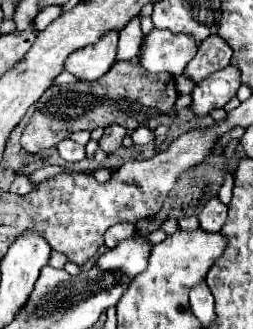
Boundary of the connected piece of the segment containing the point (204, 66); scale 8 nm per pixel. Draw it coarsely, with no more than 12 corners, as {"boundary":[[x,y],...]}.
{"boundary":[[214,35],[202,41],[182,75],[200,83],[230,65],[230,47]]}

